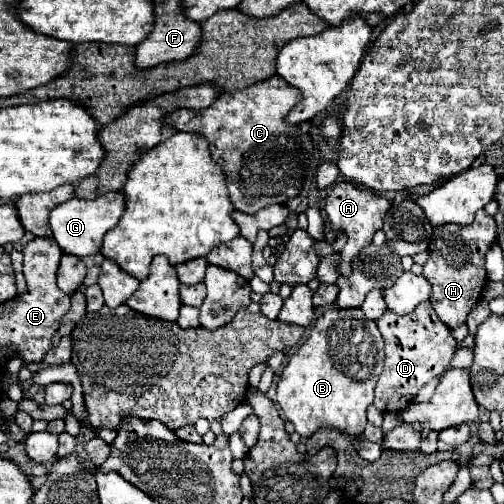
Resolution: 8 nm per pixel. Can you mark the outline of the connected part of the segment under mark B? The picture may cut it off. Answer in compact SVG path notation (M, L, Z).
M329 309L329 311L321 313L321 315L315 319L315 325L313 325L313 329L311 329L309 339L291 355L287 367L283 367L283 371L281 371L281 375L279 375L279 383L277 383L277 403L279 403L281 411L285 413L287 421L291 421L291 423L295 425L295 431L297 431L301 437L311 437L315 431L319 431L319 429L323 429L323 427L327 427L327 429L339 429L339 431L345 431L345 433L349 433L349 435L353 437L353 435L363 433L363 429L365 429L365 423L367 423L367 407L373 403L373 397L375 397L373 391L375 391L375 385L377 385L377 379L379 379L381 371L383 371L383 337L381 337L381 333L379 333L375 321L367 319L367 317L361 313L361 309Z

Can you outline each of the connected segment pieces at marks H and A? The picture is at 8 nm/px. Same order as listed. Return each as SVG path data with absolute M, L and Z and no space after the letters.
M483 209L477 211L471 225L441 225L433 231L429 259L423 265L423 275L433 285L429 301L435 313L451 329L463 325L469 311L481 301L481 293L487 283L485 253L489 251L491 243L495 243L495 219L489 217Z
M339 181L333 187L335 189L331 189L329 197L325 199L325 213L327 213L327 219L329 219L331 229L335 229L337 233L341 233L341 231L347 233L347 243L341 249L341 265L339 265L341 275L345 275L351 269L353 257L357 257L357 253L365 245L371 243L373 233L383 227L383 217L385 217L385 213L389 209L389 201L383 199L375 191L369 191L369 189L363 189L363 187L353 185L351 181Z

